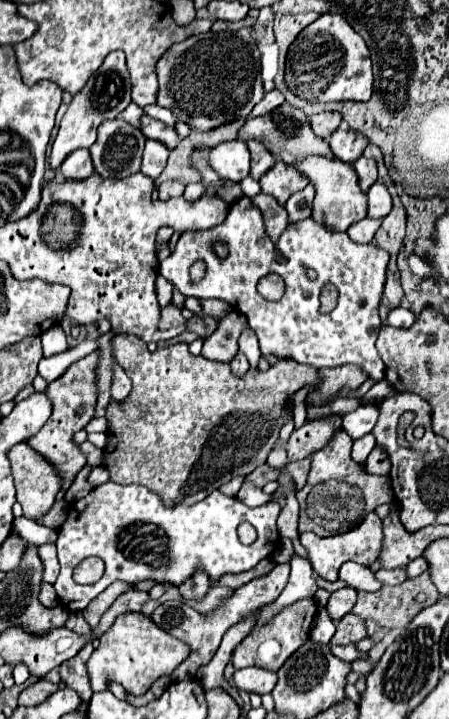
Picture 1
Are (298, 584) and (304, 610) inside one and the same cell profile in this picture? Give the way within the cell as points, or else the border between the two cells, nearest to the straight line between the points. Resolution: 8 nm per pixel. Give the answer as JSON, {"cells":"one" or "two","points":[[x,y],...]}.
{"cells":"two","points":[[268,625],[289,605],[294,605],[297,601],[303,599],[314,600]]}

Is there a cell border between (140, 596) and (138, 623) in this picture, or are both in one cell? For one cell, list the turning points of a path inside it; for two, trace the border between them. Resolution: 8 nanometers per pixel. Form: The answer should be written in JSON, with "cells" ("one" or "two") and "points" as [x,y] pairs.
{"cells":"two","points":[[99,637],[111,627],[119,615],[128,612],[141,612]]}

